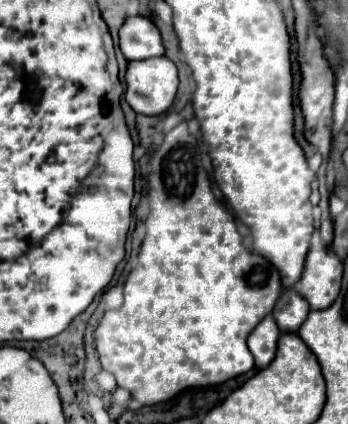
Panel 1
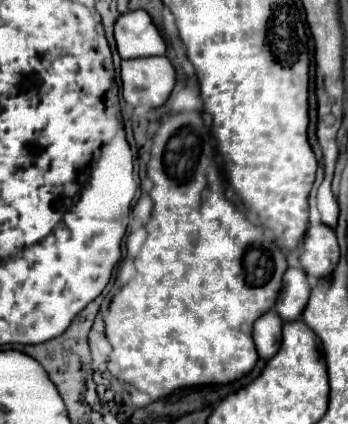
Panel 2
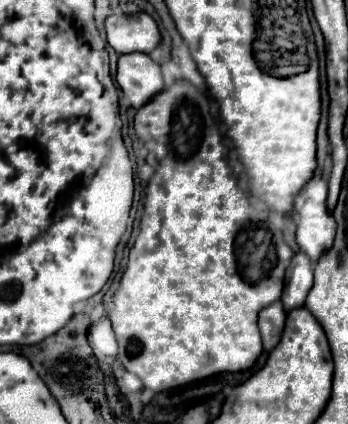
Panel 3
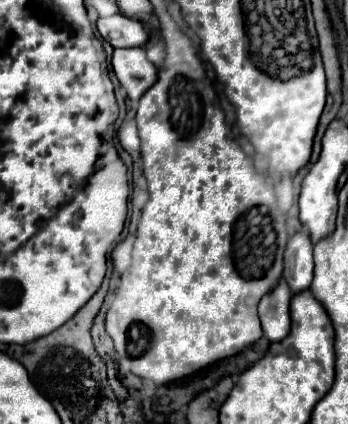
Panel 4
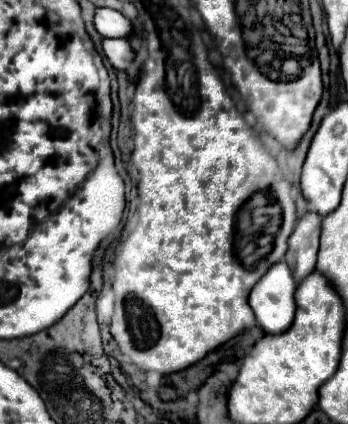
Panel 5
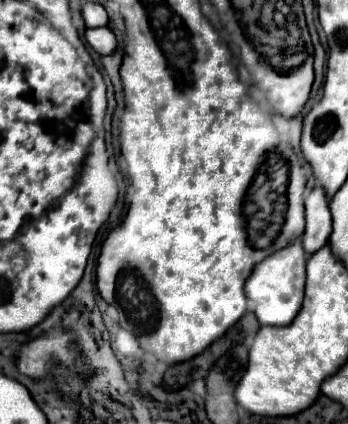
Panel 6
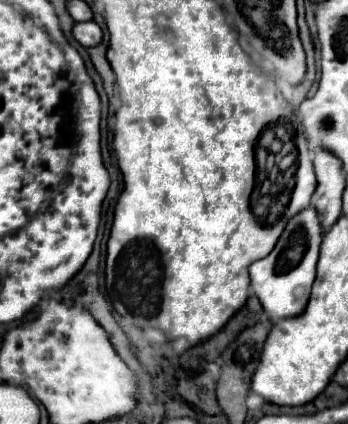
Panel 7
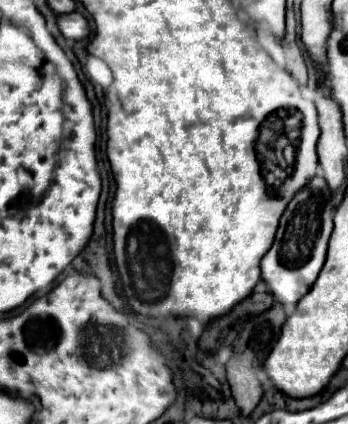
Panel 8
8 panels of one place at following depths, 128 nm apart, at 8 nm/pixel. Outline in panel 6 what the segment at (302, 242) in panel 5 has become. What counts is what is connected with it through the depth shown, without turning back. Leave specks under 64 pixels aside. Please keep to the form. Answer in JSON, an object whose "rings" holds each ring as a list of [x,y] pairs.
{"rings":[[[314,186],[306,198],[306,230],[304,230],[304,250],[314,254],[332,234],[332,212],[328,208],[328,196],[322,186]]]}

